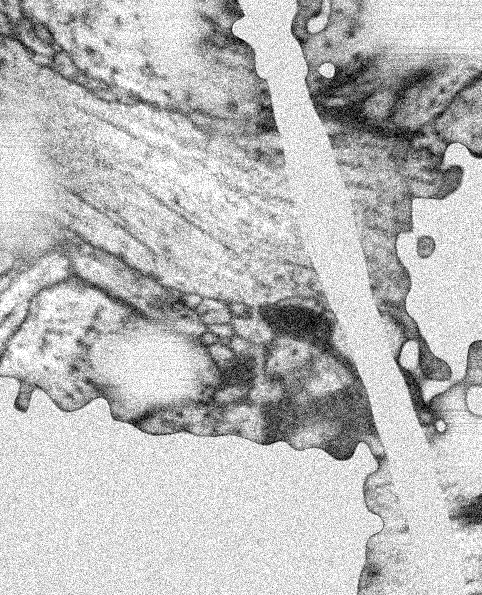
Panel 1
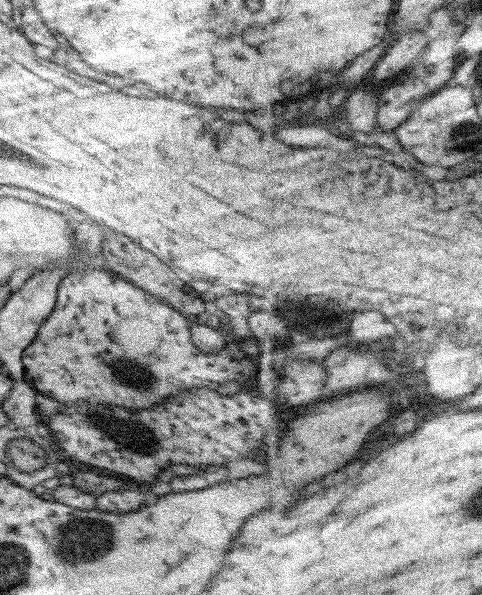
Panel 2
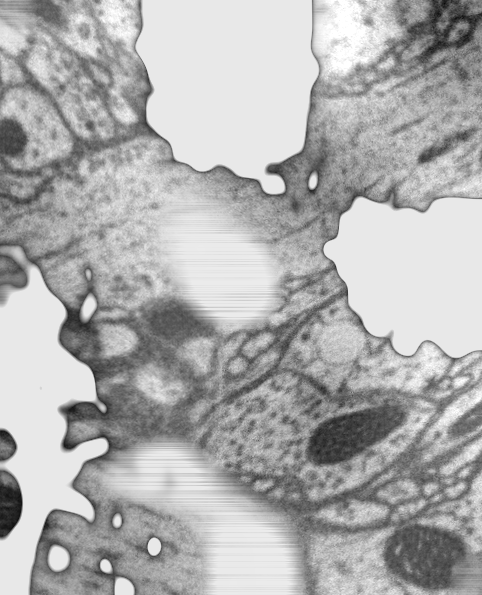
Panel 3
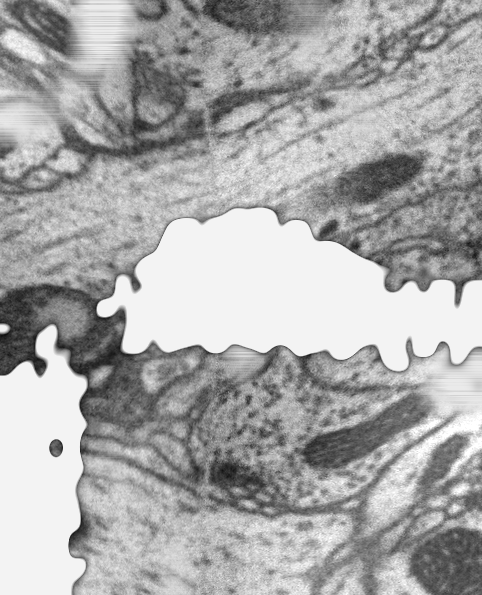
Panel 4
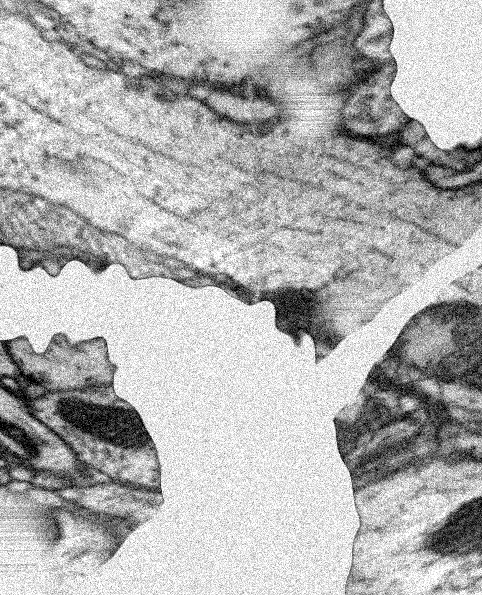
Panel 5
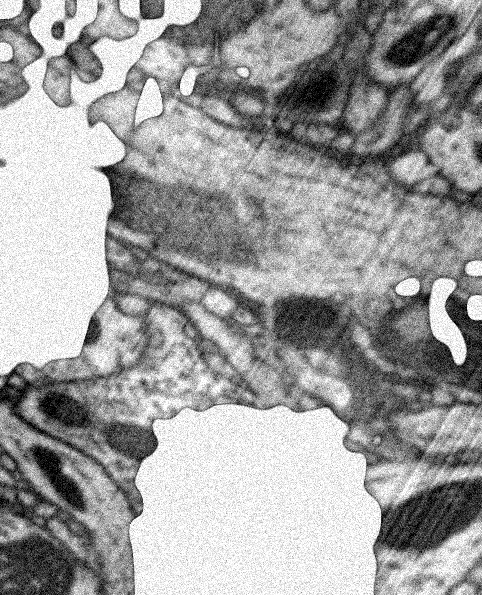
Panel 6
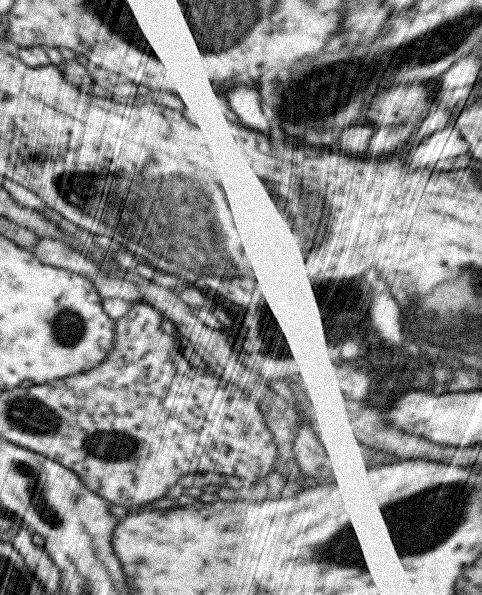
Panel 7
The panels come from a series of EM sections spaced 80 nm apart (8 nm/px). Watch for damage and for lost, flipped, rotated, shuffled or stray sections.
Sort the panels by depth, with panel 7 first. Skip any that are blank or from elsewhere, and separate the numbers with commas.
7, 6, 4, 5, 3, 1, 2

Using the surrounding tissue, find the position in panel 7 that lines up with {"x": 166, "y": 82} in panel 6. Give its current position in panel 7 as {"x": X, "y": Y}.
{"x": 158, "y": 95}

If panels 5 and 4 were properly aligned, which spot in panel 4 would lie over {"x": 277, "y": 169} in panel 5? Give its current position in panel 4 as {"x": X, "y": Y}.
{"x": 193, "y": 183}

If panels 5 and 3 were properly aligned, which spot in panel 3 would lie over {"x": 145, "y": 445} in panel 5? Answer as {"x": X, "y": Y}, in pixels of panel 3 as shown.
{"x": 316, "y": 461}

